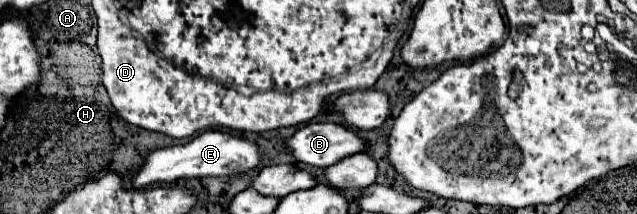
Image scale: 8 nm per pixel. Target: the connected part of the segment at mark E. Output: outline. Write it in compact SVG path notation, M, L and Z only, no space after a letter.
M207 130L193 138L187 144L179 146L167 146L167 148L157 148L145 154L141 168L133 174L131 184L133 188L147 188L153 184L169 184L177 182L181 178L203 178L203 176L229 176L229 174L239 174L249 168L255 168L261 160L259 148L249 142L235 138L227 132L219 130Z

